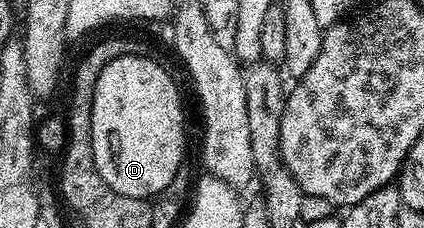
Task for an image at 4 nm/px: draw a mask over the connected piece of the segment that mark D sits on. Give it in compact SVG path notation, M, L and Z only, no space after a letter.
M120 55L106 65L93 86L91 145L95 169L99 169L99 177L103 177L115 193L148 200L171 185L185 159L185 107L176 81L163 64L156 63L149 55Z

